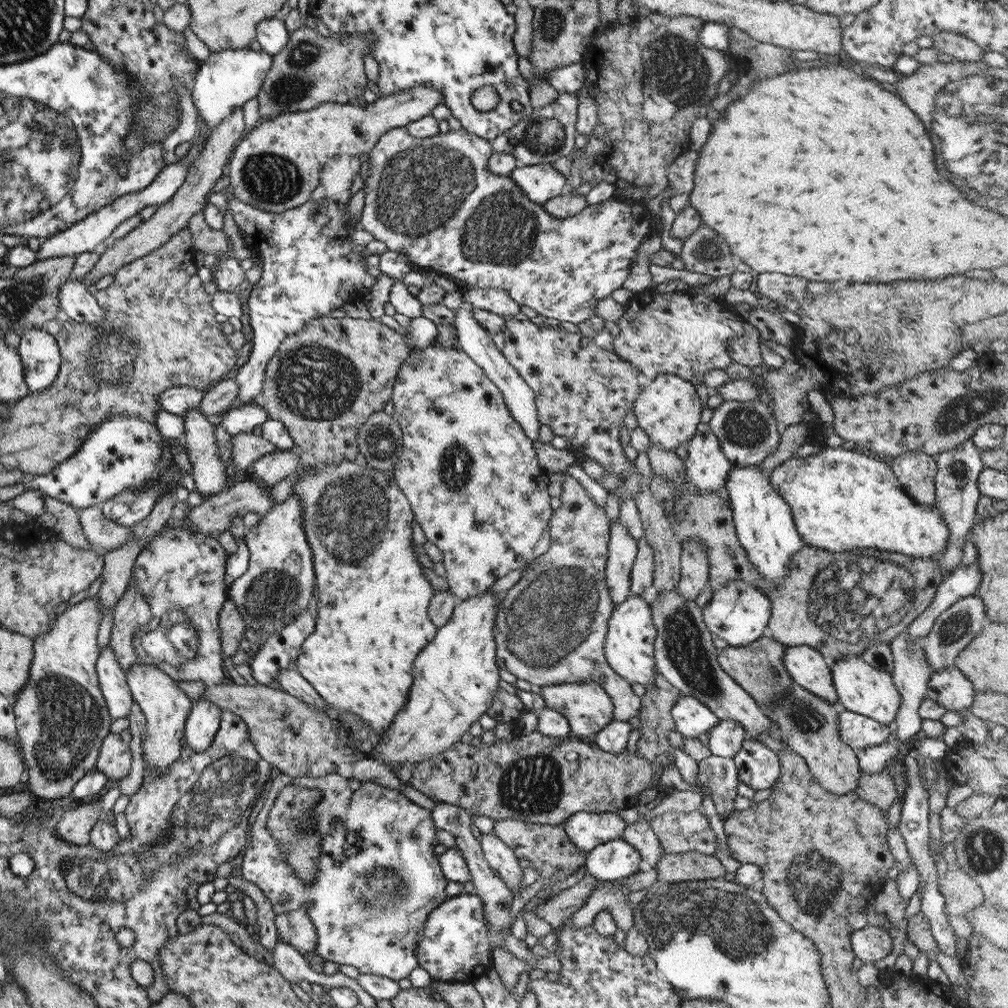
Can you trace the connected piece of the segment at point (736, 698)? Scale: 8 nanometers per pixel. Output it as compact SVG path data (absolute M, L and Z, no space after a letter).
M673 588L657 592L655 599L648 605L650 608L652 622L656 628L656 637L653 642L652 656L654 657L655 669L657 670L657 672L659 672L659 674L661 674L661 676L663 676L663 678L665 678L665 680L667 680L667 682L669 682L669 684L673 686L673 688L676 688L680 695L691 696L695 698L695 700L699 701L701 704L703 704L703 706L707 707L718 718L719 721L731 720L741 725L741 727L744 727L747 738L757 740L757 736L761 734L761 732L769 729L769 723L771 723L771 721L760 710L755 700L753 700L753 698L751 698L751 696L749 696L749 694L747 694L747 692L745 692L743 688L741 688L726 672L723 672L723 670L721 670L721 667L717 664L718 650L712 644L713 636L710 634L708 628L705 626L705 623L702 622L702 610L699 608L699 606L697 606L695 601L693 599L685 599L685 597L677 593L677 589Z

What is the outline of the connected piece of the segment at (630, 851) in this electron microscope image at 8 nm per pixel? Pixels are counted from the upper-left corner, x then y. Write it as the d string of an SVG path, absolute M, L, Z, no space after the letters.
M621 839L599 844L587 853L584 867L587 875L599 882L613 882L638 872L637 850Z

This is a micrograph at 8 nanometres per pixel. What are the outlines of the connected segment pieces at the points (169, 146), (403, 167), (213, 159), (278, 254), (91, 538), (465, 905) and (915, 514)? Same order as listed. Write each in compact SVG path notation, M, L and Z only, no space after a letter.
M176 82L174 88L179 100L181 116L179 117L178 126L161 143L163 162L165 162L166 166L179 160L179 157L173 153L175 146L181 142L191 140L196 135L196 114L192 104L191 91L183 83L179 82Z
M403 127L388 129L377 141L374 142L372 149L368 153L369 167L367 168L367 178L363 185L364 204L360 214L359 227L367 230L375 240L380 240L386 244L386 250L401 252L407 256L410 264L414 268L423 268L425 271L435 271L445 273L459 279L465 286L480 289L497 288L503 289L509 293L509 297L519 306L528 306L542 318L555 318L559 322L571 322L577 324L583 322L591 316L595 316L594 308L597 301L605 298L615 290L621 287L625 281L629 267L635 257L639 243L645 236L649 223L645 220L632 218L631 207L621 201L615 201L612 198L606 201L585 206L581 212L567 216L567 218L555 218L541 204L535 203L525 197L525 193L517 187L515 181L508 175L497 175L487 168L487 160L493 153L491 143L487 139L481 139L473 134L468 134L465 130L448 131L446 134L438 133L436 136L427 136L426 139L415 139L411 137Z
M235 107L229 115L221 119L210 132L207 141L203 144L203 149L197 154L197 158L191 162L183 184L177 188L169 202L157 205L155 212L149 219L140 222L137 227L129 231L125 236L113 241L107 241L103 246L97 262L93 268L79 277L79 281L85 288L95 282L104 274L113 274L119 267L145 256L147 253L161 246L169 240L176 232L188 226L188 220L199 213L206 204L208 192L213 188L217 178L223 174L223 166L227 164L233 147L244 136L243 112L241 107Z
M231 185L226 187L224 196L229 203L231 218L238 226L243 242L251 254L256 253L262 263L260 278L256 284L252 285L249 296L244 302L251 326L251 353L249 360L236 370L236 376L233 379L237 384L237 395L230 409L235 409L241 405L247 405L252 399L259 400L266 365L287 336L302 330L303 325L311 319L329 316L331 310L341 308L343 303L358 301L361 296L360 288L364 286L369 290L375 283L375 278L367 274L367 264L363 257L352 250L349 236L355 228L351 220L345 218L345 207L351 198L349 190L324 196L317 202L309 199L301 206L280 213L265 212L249 206L249 203L233 195Z
M99 506L77 508L77 518L84 537L94 548L109 551L121 547L131 539L129 527L123 527L105 518Z
M461 893L446 897L425 917L423 935L419 939L419 965L431 980L448 983L471 983L490 967L491 949L477 894Z
M822 445L822 448L815 454L811 454L807 457L793 457L787 459L781 462L777 467L770 468L767 471L771 488L785 500L787 506L790 508L795 530L800 534L804 544L809 544L809 546L813 546L813 548L819 548L829 552L879 549L882 551L897 552L917 558L923 558L935 555L935 553L938 553L939 551L944 551L947 546L948 528L947 524L945 524L945 520L939 516L939 511L934 506L930 507L928 505L916 504L907 496L906 492L898 484L896 477L892 474L890 467L886 466L882 459L873 459L861 453L857 453L851 446L832 448Z

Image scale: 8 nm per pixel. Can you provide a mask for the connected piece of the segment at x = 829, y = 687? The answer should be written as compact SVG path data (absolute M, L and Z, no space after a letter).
M787 646L783 650L783 666L791 680L827 704L838 704L833 688L830 666L825 664L821 653L809 646Z

